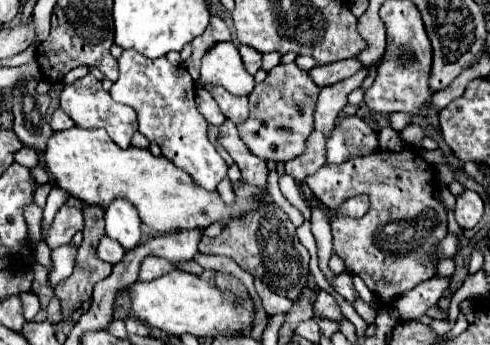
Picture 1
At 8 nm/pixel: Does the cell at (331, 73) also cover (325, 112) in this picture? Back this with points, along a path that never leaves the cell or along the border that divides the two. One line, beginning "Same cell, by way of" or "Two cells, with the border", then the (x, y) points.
Two cells, with the border (321, 89), (324, 89), (326, 86), (333, 86), (353, 76), (363, 66)

